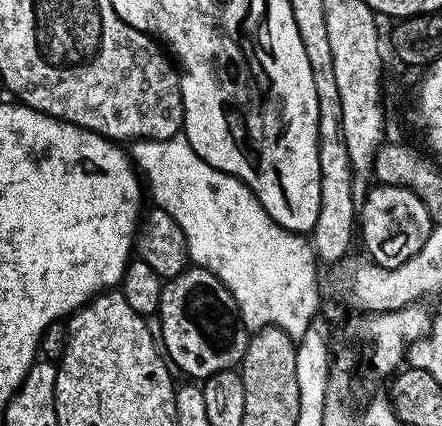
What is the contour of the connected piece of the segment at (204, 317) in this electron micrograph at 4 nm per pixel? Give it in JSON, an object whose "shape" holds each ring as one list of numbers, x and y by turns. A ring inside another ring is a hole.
{"shape":[[190,265,179,276,168,279,161,288,156,317,161,318,159,342,168,361,190,374,193,377,190,379,204,380,212,374,240,367,251,334,243,324,231,292,210,270]]}

